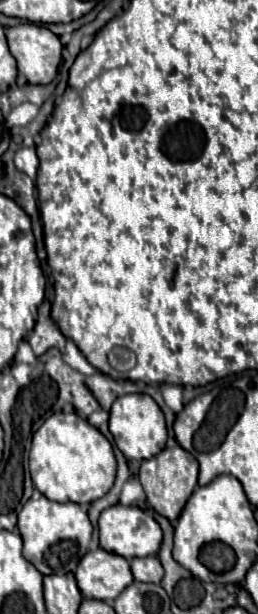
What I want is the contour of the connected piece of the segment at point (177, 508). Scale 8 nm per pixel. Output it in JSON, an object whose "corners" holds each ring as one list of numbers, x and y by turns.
{"corners":[[173,447,173,449,163,449,159,455,147,459,141,463,139,467,139,481,145,489,147,495,147,503,163,517,167,517,169,521,175,521,181,515,181,509,185,507,187,499,191,497,191,493,197,487,197,459,187,453,181,447]]}

